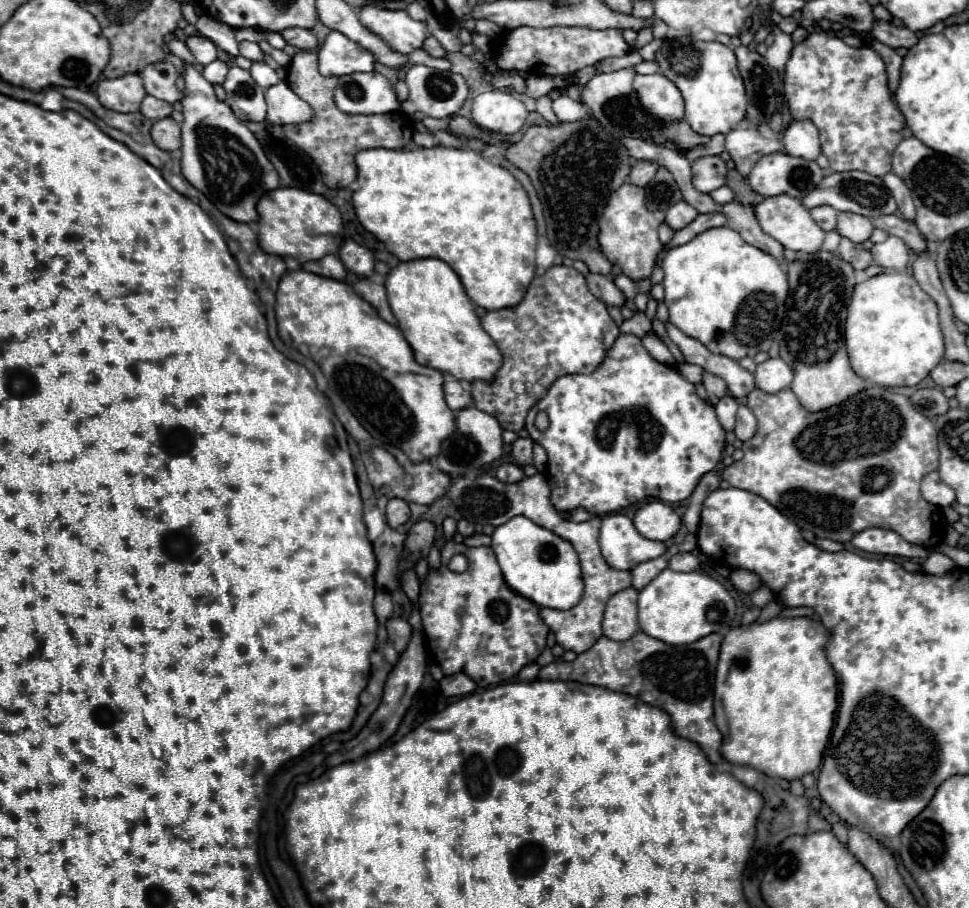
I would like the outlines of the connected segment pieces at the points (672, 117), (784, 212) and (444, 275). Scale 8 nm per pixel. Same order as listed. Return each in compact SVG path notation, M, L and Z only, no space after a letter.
M662 74L634 76L634 92L640 104L656 120L672 124L684 120L684 100L680 90Z
M786 194L766 198L758 206L754 206L754 216L756 216L760 228L768 236L778 240L784 248L802 250L802 252L818 252L820 250L820 244L824 240L824 232L816 226L816 222L812 222L808 210L804 206L800 206L798 198L792 198L792 196L786 196Z
M438 258L400 262L388 274L386 290L398 326L412 346L418 364L466 382L492 382L496 378L504 360L502 352L482 328L460 278L446 262Z

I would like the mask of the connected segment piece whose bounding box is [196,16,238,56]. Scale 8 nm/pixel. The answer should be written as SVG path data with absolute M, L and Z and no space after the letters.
M200 16L196 28L202 36L210 38L218 48L228 52L230 56L238 56L238 42L234 40L234 30L230 26L224 26L224 22L216 22L208 16Z

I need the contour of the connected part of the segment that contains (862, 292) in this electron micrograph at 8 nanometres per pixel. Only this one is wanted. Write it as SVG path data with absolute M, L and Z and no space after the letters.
M886 270L856 284L848 304L846 350L852 370L878 386L916 386L944 358L944 336L936 302L910 274Z

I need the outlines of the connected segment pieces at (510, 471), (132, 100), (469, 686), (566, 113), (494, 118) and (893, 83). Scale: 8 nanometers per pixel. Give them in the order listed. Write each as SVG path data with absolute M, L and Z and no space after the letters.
M506 462L506 464L498 466L496 478L500 478L500 482L520 482L524 478L524 472L522 472L522 468L518 464Z
M126 74L124 78L100 80L96 88L96 96L100 98L100 104L104 108L116 112L138 112L140 102L146 96L146 90L138 74Z
M452 674L440 680L440 690L444 696L466 696L476 690L476 682L466 674Z
M566 94L552 102L552 110L560 122L576 122L576 120L592 118L592 110L588 110L588 106L584 102L572 100Z
M490 90L478 94L472 104L472 120L490 132L514 134L524 126L526 106L508 90Z
M876 40L868 42L868 46L872 46L872 48L882 56L882 60L886 62L888 90L890 90L890 94L894 96L894 90L898 88L898 78L900 78L900 64L902 64L902 58L900 58L892 48L888 48L888 46L884 46L884 44L876 42Z

